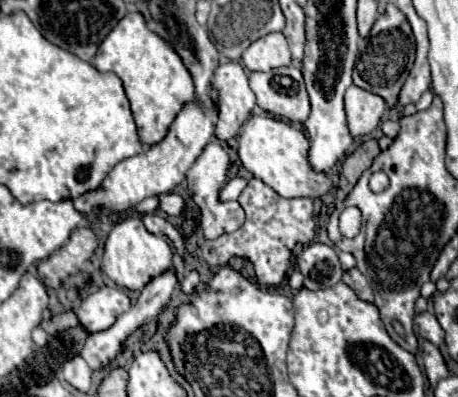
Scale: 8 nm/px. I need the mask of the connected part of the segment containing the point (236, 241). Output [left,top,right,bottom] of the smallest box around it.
[205,179,315,287]

